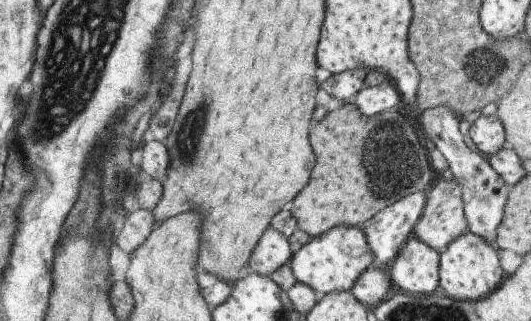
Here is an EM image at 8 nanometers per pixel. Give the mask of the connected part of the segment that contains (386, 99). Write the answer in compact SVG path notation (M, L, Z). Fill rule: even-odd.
M389 79L383 80L377 86L362 88L353 98L357 110L363 116L373 116L373 114L396 108L399 100L400 95Z

